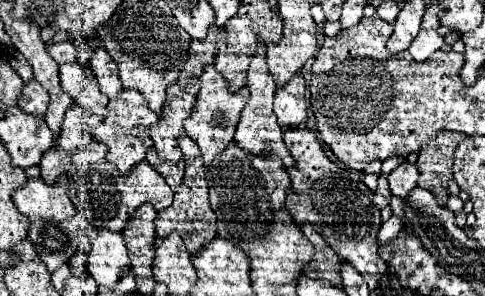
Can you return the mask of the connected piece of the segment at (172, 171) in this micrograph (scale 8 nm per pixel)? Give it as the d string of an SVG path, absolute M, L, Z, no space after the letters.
M151 147L151 149L147 151L147 161L149 161L149 165L167 181L167 185L169 185L173 191L179 189L179 185L181 185L181 181L183 181L183 161L177 161L177 163L173 163L173 161L161 161L161 159L157 157L155 147Z

